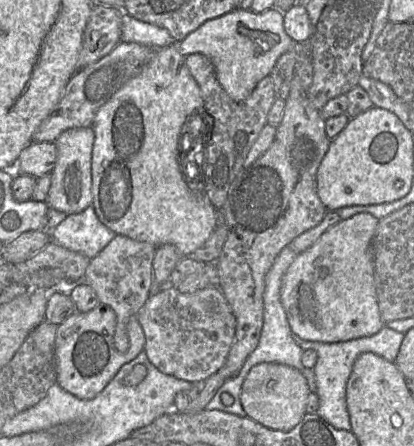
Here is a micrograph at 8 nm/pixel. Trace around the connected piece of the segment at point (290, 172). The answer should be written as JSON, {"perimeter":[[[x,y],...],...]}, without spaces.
{"perimeter":[[[294,74],[273,143],[250,166],[240,170],[231,183],[222,207],[228,235],[215,263],[218,286],[236,319],[234,342],[223,367],[220,368],[220,373],[223,373],[226,379],[239,372],[247,357],[258,345],[264,318],[265,276],[275,258],[294,238],[318,225],[327,211],[316,191],[316,173],[331,140],[325,133],[325,119],[321,116],[320,111],[312,106],[306,92],[299,77]]]}

